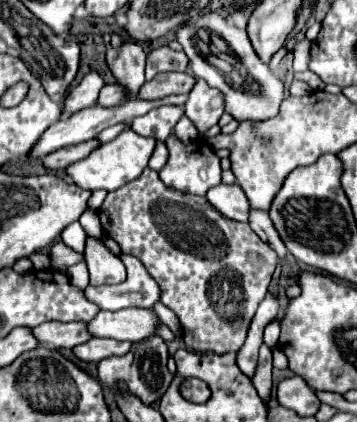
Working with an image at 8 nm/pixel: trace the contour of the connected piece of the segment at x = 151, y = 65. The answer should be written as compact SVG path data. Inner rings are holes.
M170 47L152 49L146 55L146 79L154 79L160 71L184 71L188 65L188 57L182 51L172 51Z

